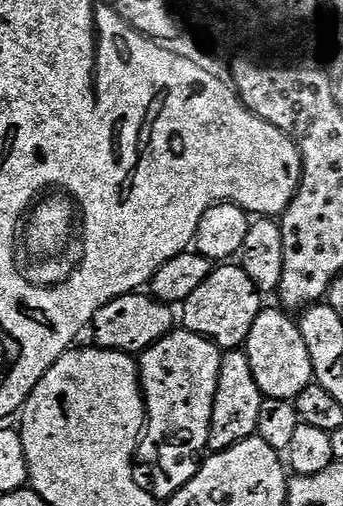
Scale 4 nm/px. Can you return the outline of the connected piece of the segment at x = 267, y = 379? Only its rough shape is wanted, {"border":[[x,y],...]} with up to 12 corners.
{"border":[[260,310],[246,350],[265,399],[294,401],[314,382],[299,322]]}

